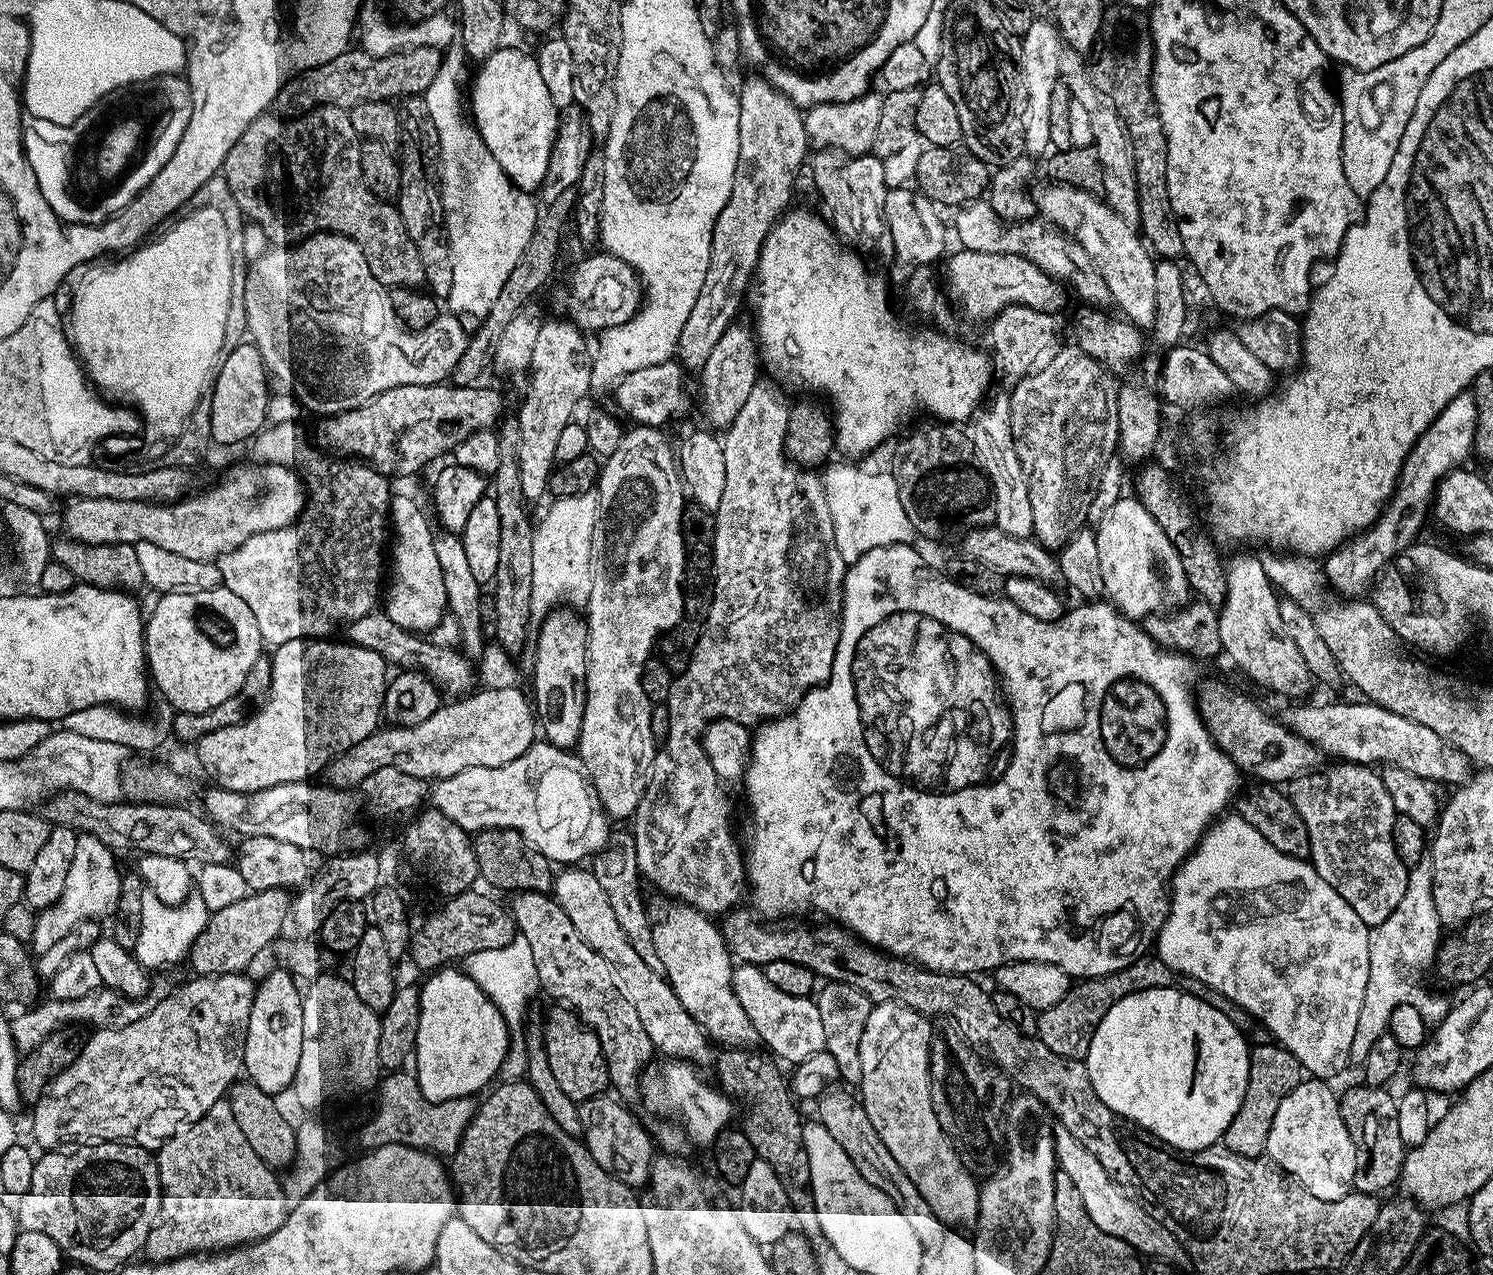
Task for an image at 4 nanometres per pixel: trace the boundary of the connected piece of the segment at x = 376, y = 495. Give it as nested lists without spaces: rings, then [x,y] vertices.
[[[288,420],[282,421],[281,424],[271,424],[269,423],[261,428],[251,441],[251,459],[261,464],[285,464],[287,468],[295,469],[302,477],[306,489],[304,511],[290,526],[279,528],[278,530],[270,530],[266,534],[254,534],[254,538],[246,538],[246,542],[242,542],[242,546],[230,550],[225,556],[221,556],[218,563],[223,587],[230,589],[234,594],[238,594],[238,598],[242,598],[242,602],[246,602],[246,606],[250,606],[250,611],[254,614],[254,622],[258,622],[261,641],[265,645],[275,646],[288,644],[291,640],[327,637],[329,634],[332,634],[330,632],[339,626],[340,620],[344,620],[343,622],[357,620],[366,614],[370,614],[377,607],[376,595],[380,592],[380,567],[383,564],[385,567],[386,564],[385,553],[384,556],[380,553],[380,547],[383,544],[385,547],[386,533],[390,528],[390,491],[388,492],[390,480],[389,477],[383,476],[377,468],[372,468],[368,464],[357,462],[352,458],[337,458],[335,455],[325,454],[319,447],[313,446],[310,440],[310,445],[308,445],[308,440],[300,433],[299,426],[291,424]]]

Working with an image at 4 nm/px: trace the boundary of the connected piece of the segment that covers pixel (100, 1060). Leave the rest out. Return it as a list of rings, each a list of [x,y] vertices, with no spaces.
[[[235,972],[234,974],[222,974],[221,976],[196,976],[189,984],[184,984],[180,989],[169,991],[168,997],[154,1006],[146,1018],[138,1018],[138,1022],[130,1022],[130,1026],[121,1028],[101,1028],[93,1031],[93,1036],[76,1053],[76,1061],[66,1070],[62,1070],[48,1084],[48,1089],[43,1096],[35,1101],[32,1112],[32,1132],[36,1140],[41,1144],[41,1149],[56,1150],[67,1140],[72,1142],[127,1142],[138,1144],[141,1148],[149,1150],[159,1149],[160,1145],[177,1132],[183,1132],[194,1122],[198,1122],[214,1106],[214,1102],[225,1099],[226,1093],[233,1084],[237,1083],[244,1066],[244,1035],[246,1026],[250,1022],[250,1006],[254,1002],[256,984],[251,980],[251,975]]]

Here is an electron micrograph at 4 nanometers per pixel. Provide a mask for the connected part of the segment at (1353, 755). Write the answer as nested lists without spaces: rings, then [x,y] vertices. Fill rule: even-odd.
[[[1300,702],[1297,708],[1292,708],[1289,710],[1285,716],[1282,716],[1283,723],[1287,725],[1287,728],[1293,732],[1294,735],[1300,736],[1308,744],[1312,744],[1317,748],[1317,750],[1325,754],[1327,757],[1335,758],[1340,762],[1347,762],[1350,764],[1362,764],[1365,766],[1391,766],[1393,768],[1401,768],[1402,770],[1410,770],[1410,774],[1418,774],[1418,778],[1426,778],[1435,782],[1437,785],[1440,784],[1452,784],[1451,786],[1463,785],[1464,781],[1468,779],[1470,775],[1470,761],[1466,754],[1462,754],[1453,744],[1447,744],[1442,738],[1438,738],[1438,734],[1434,734],[1434,730],[1428,729],[1426,726],[1422,726],[1418,722],[1414,722],[1410,718],[1402,718],[1398,714],[1394,714],[1390,710],[1386,710],[1382,706],[1371,702],[1359,702],[1360,704],[1304,704],[1308,702]]]

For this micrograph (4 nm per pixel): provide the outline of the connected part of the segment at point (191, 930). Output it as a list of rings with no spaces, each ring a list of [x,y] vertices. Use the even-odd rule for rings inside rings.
[[[146,888],[142,894],[142,917],[139,922],[138,940],[132,949],[133,956],[148,970],[178,960],[183,961],[198,934],[205,928],[209,915],[208,907],[197,892],[189,893],[182,903],[172,905],[163,903],[153,891]]]

